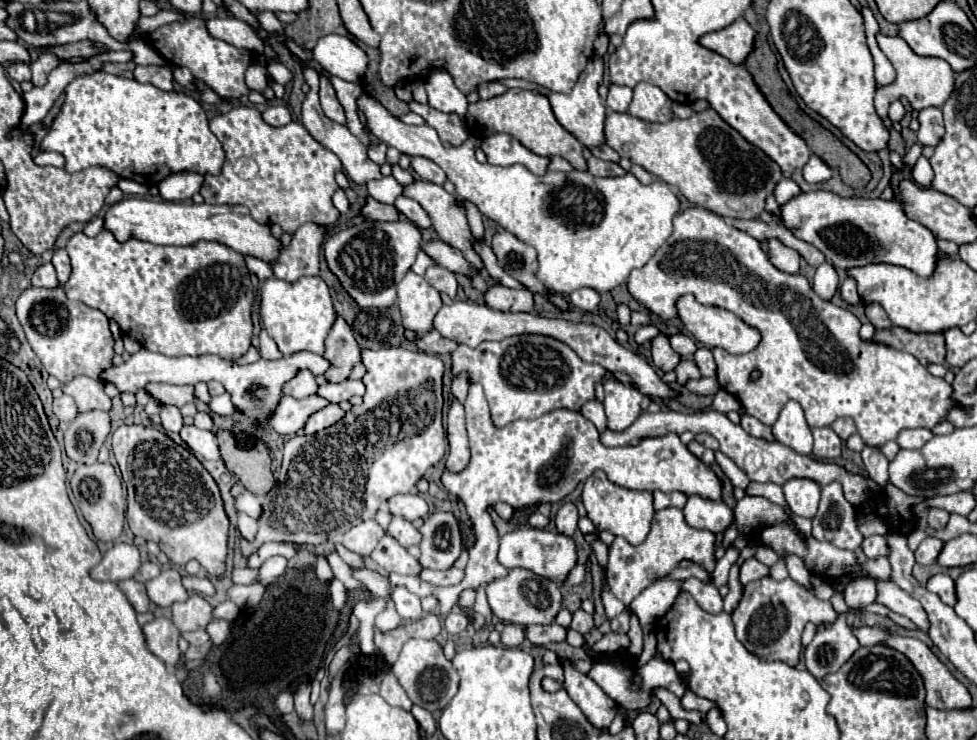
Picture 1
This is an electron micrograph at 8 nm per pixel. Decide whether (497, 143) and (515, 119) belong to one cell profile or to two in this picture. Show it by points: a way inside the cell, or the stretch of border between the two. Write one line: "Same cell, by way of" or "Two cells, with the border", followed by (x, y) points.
Two cells, with the border (482, 139), (492, 134), (505, 132), (514, 136), (516, 140), (519, 140), (528, 150), (532, 150), (534, 154), (550, 157)

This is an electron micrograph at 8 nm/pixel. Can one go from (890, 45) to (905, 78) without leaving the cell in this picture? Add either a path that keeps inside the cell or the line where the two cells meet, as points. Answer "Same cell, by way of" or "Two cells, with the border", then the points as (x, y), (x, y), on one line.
Same cell, by way of (903, 61)

